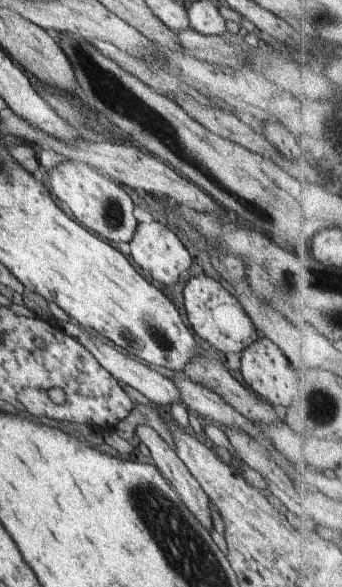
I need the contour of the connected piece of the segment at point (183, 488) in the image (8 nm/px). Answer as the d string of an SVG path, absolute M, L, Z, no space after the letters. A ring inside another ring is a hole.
M139 425L136 434L148 446L154 465L181 497L183 504L208 531L211 530L210 500L179 455L150 425Z

